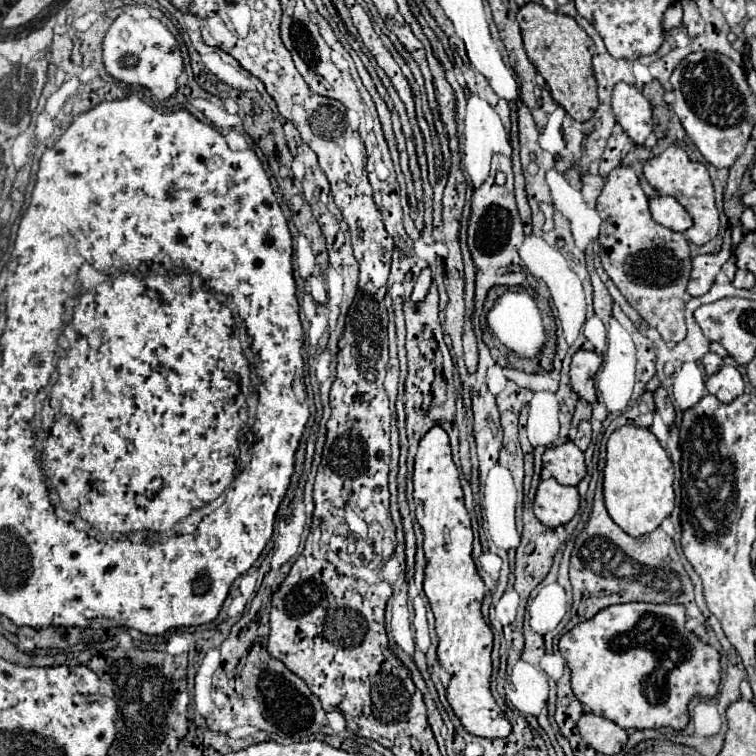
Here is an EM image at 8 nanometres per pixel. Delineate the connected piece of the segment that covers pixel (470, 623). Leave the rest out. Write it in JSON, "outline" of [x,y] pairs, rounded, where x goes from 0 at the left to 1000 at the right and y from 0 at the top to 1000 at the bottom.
{"outline":[[[570,566],[554,585],[549,603],[549,672],[552,690],[560,698],[560,728],[565,738],[562,786],[575,812],[575,836],[581,844],[578,868],[589,886],[597,889],[591,926],[615,966],[639,976],[671,976],[676,958],[649,921],[649,854],[652,839],[636,815],[642,772],[626,743],[626,701],[623,683],[615,675],[607,624],[597,606],[594,577],[586,566]]]}

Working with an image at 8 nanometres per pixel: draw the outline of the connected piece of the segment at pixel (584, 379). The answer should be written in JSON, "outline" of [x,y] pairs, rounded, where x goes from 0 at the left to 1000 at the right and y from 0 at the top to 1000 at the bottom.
{"outline":[[[766,463],[755,479],[755,513],[779,534],[790,532],[784,497],[790,495],[798,474],[790,466]]]}

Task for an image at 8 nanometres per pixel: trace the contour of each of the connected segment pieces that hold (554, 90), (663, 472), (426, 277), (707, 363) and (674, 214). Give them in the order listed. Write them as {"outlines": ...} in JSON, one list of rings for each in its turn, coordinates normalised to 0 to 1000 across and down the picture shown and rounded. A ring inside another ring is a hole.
{"outlines":[[[[694,5],[684,16],[684,29],[689,34],[692,61],[702,79],[702,85],[713,93],[713,98],[726,111],[731,132],[747,143],[747,148],[763,159],[774,161],[784,153],[790,143],[790,108],[784,101],[782,74],[784,56],[774,45],[774,40],[755,24],[739,16],[726,16],[716,5]]],[[[824,563],[803,582],[803,608],[798,622],[798,656],[808,688],[832,709],[864,704],[890,675],[890,614],[858,566]]],[[[562,354],[562,357],[554,362],[554,368],[552,368],[552,373],[549,373],[549,384],[546,384],[546,389],[544,389],[544,397],[546,397],[549,402],[554,402],[554,399],[560,399],[560,397],[565,394],[567,381],[570,381],[570,373],[573,373],[573,368],[570,368],[570,354]]],[[[935,466],[933,471],[930,471],[930,484],[933,484],[933,492],[935,492],[935,497],[940,497],[940,495],[946,495],[954,484],[956,484],[956,474],[954,471],[948,471],[946,466]]],[[[874,259],[866,265],[858,265],[858,275],[861,275],[866,294],[872,294],[872,296],[893,304],[893,307],[909,307],[917,299],[917,288],[888,259]]]]}

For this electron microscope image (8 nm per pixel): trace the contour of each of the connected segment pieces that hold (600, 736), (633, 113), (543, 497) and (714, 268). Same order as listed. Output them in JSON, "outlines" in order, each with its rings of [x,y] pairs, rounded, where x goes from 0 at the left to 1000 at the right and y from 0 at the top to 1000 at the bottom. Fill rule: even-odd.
{"outlines":[[[[771,944],[766,952],[766,971],[769,976],[795,997],[819,997],[824,984],[829,981],[829,968],[819,963],[813,955],[790,947],[790,944]]],[[[819,108],[811,119],[811,148],[827,177],[840,188],[851,190],[856,180],[864,175],[861,159],[861,138],[848,124],[843,114]]],[[[734,632],[713,638],[705,677],[716,693],[724,698],[737,698],[750,693],[766,672],[766,651],[761,643],[745,643]]],[[[963,294],[956,312],[956,328],[951,336],[930,336],[930,339],[919,339],[914,344],[917,357],[914,357],[914,368],[911,368],[911,378],[909,378],[909,389],[911,392],[930,392],[938,386],[938,381],[946,373],[946,365],[951,362],[954,352],[964,344],[967,333],[967,307],[968,300]]]]}

